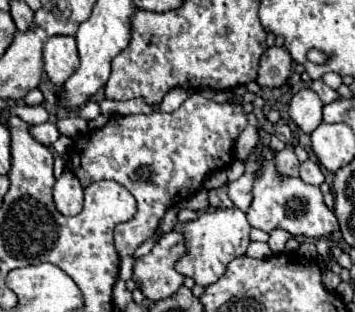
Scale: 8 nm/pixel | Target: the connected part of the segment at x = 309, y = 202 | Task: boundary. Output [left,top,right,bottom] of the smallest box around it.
[247,146,339,238]

